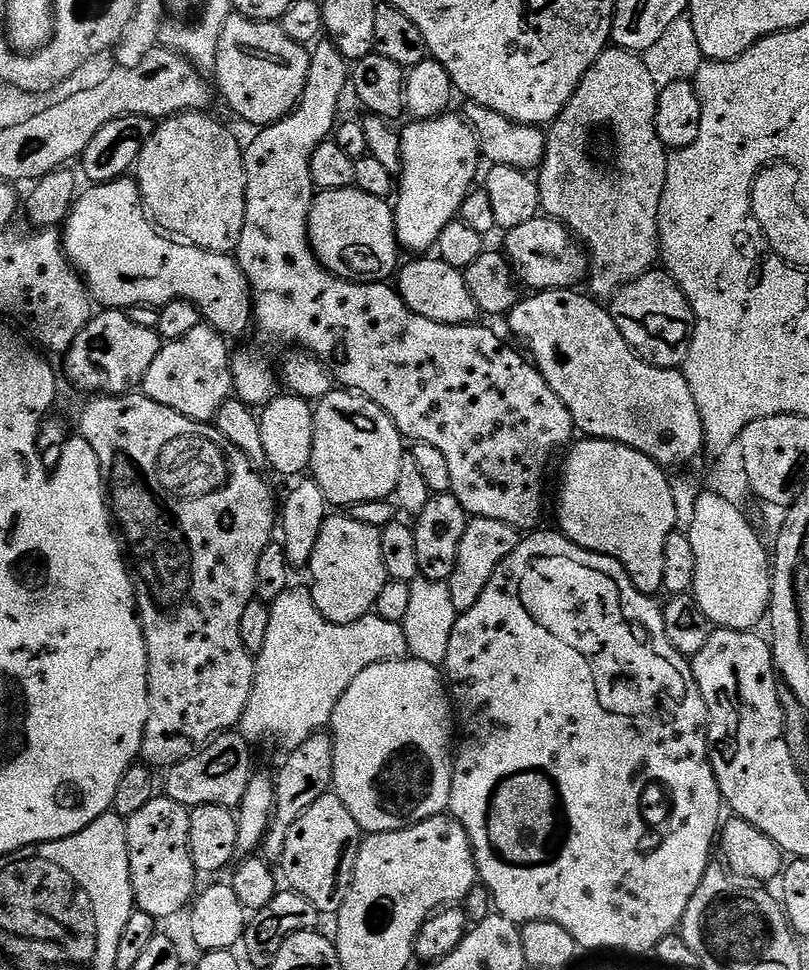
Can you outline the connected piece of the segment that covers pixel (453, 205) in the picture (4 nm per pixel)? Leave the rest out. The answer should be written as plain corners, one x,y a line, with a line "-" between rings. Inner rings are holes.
445,114
442,116
435,116
429,120
412,120
408,122
405,128
400,132
400,170
398,173
398,191
394,196
394,211
396,213
396,240
400,243
401,249
412,251
412,254
424,254
429,250
435,249
436,240
442,234
442,230
446,228
451,220
457,219
460,215
460,207
462,202
468,197
468,193
473,191
476,180
476,171
479,170
480,164
482,165
482,153
480,151
480,144
476,140
476,133
472,131
471,124
464,119
463,115

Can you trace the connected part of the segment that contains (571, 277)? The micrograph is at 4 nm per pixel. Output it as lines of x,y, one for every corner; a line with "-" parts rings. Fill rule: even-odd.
543,214
535,216
522,226
507,229
502,245
508,263
521,285
529,284
529,289
576,288
588,275
588,253
583,244
568,230
568,225
561,224

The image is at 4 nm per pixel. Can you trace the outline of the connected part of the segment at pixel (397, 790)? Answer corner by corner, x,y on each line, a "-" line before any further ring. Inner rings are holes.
405,658
371,664
350,682
332,715
334,794
354,814
361,833
393,832
449,811
454,763
454,701
441,669

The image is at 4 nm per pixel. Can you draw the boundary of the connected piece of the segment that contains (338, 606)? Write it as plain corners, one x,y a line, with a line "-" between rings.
348,514
329,515
322,526
322,534
318,534
310,571
314,606
318,606
327,620
335,624
353,624
361,620
375,609
378,593
389,580
386,562
382,562
380,529
353,520

